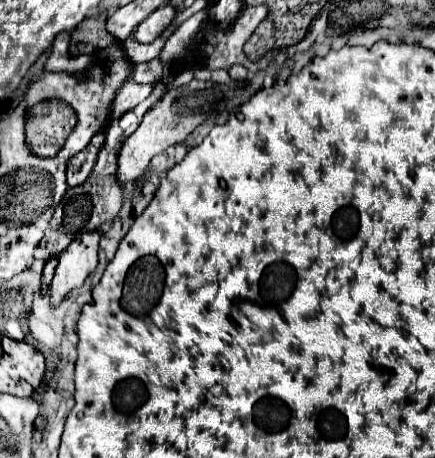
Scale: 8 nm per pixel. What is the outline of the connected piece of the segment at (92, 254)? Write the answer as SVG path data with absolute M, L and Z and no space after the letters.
M97 231L81 233L67 247L67 253L59 257L59 265L51 283L51 307L57 307L65 301L65 297L83 285L87 275L97 267L97 251L99 251L101 235Z

